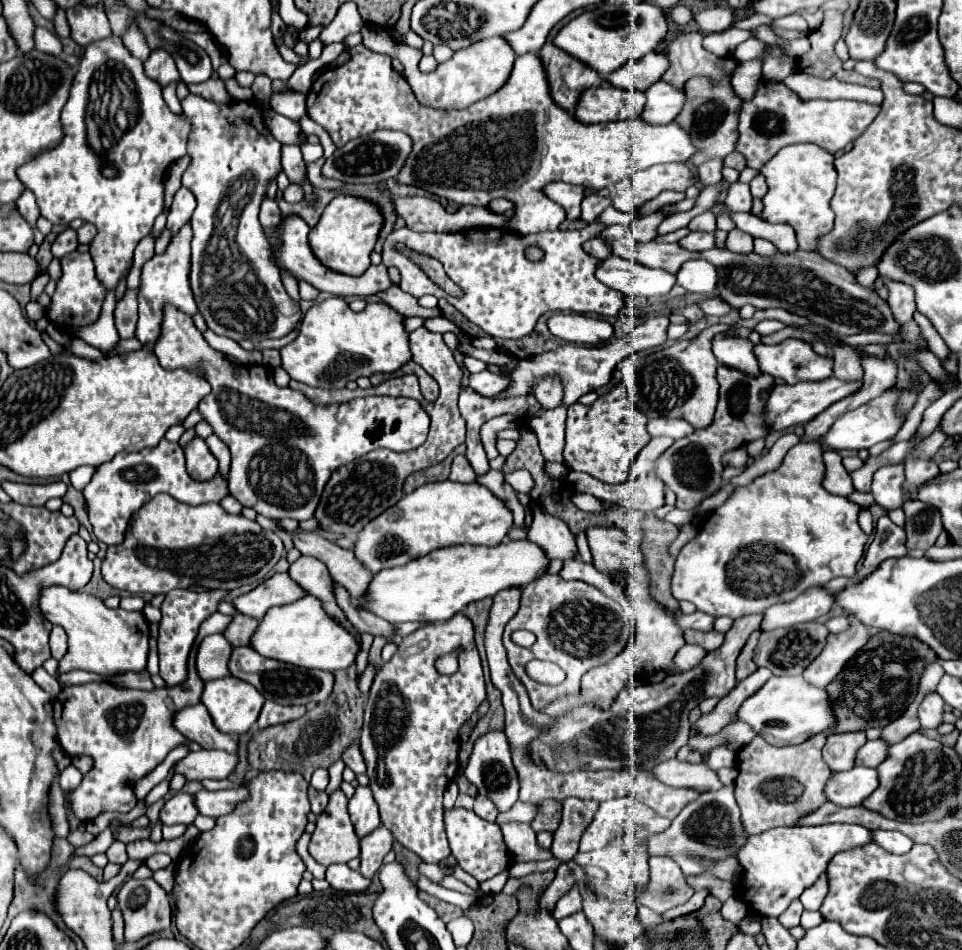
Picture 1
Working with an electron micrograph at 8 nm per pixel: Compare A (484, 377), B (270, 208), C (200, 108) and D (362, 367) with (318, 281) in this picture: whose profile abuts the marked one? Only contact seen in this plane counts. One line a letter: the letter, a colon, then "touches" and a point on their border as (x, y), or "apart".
A: apart
B: touches (278, 225)
C: touches (271, 260)
D: touches (339, 296)

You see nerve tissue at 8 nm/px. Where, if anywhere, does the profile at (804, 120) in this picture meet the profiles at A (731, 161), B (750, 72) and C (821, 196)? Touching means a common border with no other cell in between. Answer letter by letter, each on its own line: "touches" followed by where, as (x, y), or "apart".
A: touches (742, 156)
B: touches (754, 91)
C: touches (793, 144)

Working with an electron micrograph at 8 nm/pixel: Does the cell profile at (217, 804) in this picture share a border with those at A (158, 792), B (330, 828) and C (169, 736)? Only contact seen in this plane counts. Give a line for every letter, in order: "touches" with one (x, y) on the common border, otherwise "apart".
A: apart
B: apart
C: apart

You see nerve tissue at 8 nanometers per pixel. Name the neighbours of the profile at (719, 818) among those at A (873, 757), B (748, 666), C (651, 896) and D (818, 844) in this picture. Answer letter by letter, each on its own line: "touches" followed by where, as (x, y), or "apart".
A: apart
B: apart
C: touches (673, 859)
D: touches (742, 845)

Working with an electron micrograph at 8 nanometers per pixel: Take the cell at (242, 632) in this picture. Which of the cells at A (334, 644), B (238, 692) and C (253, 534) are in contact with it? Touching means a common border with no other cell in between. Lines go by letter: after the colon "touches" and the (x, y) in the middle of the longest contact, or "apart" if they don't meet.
A: touches (253, 632)
B: apart
C: apart

